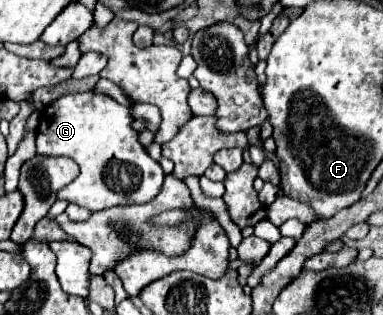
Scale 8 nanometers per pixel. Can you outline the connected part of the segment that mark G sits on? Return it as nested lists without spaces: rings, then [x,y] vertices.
[[[95,90],[59,96],[41,110],[37,154],[69,156],[81,168],[81,174],[59,190],[57,200],[67,200],[97,212],[111,206],[145,204],[159,194],[165,174],[159,162],[155,162],[139,142],[139,132],[133,128],[133,122],[131,106],[123,106]]]

